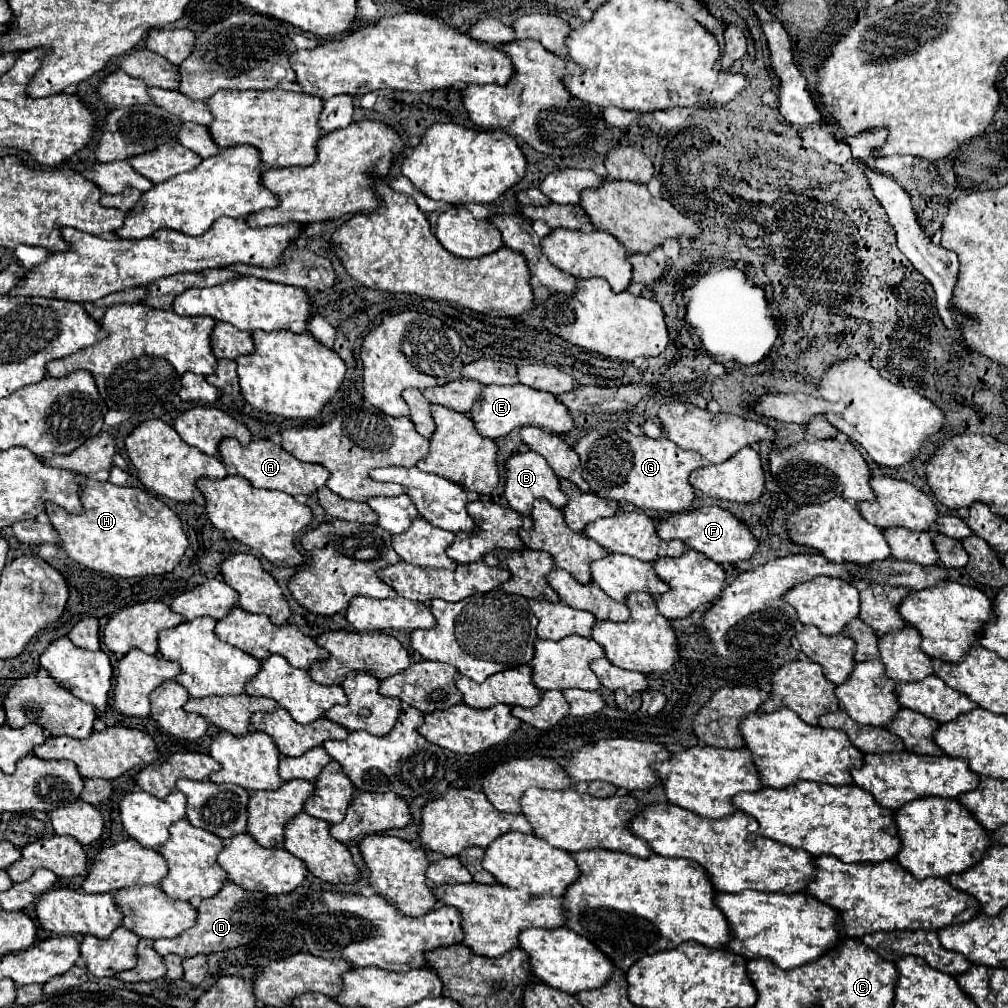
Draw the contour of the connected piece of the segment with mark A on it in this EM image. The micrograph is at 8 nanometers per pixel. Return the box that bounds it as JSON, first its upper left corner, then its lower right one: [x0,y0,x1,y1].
[218,439,328,497]

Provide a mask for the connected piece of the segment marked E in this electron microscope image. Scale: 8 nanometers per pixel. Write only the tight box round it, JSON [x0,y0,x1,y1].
[470,385,572,439]

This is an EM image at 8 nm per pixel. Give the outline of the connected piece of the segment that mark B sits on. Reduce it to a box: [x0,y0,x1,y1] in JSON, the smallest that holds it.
[504,451,566,515]

